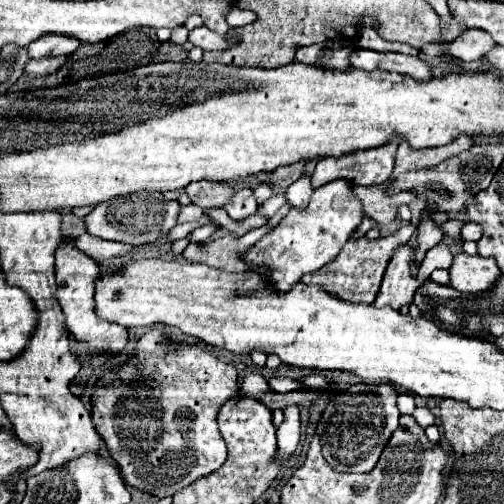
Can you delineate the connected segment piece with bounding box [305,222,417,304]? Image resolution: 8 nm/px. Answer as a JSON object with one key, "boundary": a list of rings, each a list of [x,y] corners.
{"boundary":[[[407,222],[393,234],[393,238],[391,236],[389,238],[377,238],[377,240],[369,240],[365,236],[363,238],[349,238],[345,248],[329,264],[325,264],[325,268],[305,276],[305,284],[319,284],[321,288],[327,288],[329,292],[333,292],[335,296],[341,296],[345,300],[371,304],[379,292],[379,284],[383,278],[385,266],[393,256],[393,250],[399,244],[409,242],[411,236],[415,234],[415,230],[417,230],[417,226]]]}

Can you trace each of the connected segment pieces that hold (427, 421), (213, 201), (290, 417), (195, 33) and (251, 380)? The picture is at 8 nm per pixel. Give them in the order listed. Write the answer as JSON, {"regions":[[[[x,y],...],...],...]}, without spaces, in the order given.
{"regions":[[[[423,406],[423,408],[415,408],[413,418],[417,420],[417,424],[423,424],[423,428],[435,424],[435,416],[433,416],[433,412],[431,412],[427,406]]],[[[193,182],[185,188],[185,192],[191,196],[191,200],[201,206],[201,208],[209,208],[209,206],[225,206],[233,194],[237,192],[229,182]]],[[[295,406],[287,408],[283,424],[277,426],[277,460],[283,460],[285,454],[293,454],[299,442],[299,410]]],[[[207,26],[195,28],[189,32],[189,42],[193,46],[199,46],[203,50],[219,50],[219,48],[227,48],[229,40],[225,36],[219,36],[215,32],[211,32]]],[[[252,371],[245,378],[243,378],[243,384],[241,384],[241,394],[251,397],[258,398],[261,393],[270,392],[271,389],[268,385],[268,381],[259,372]]]]}

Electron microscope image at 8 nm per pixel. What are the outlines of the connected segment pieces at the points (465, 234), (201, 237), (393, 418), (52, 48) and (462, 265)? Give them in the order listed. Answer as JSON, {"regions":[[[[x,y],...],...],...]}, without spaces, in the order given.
{"regions":[[[[467,222],[463,228],[461,228],[461,240],[465,242],[465,240],[479,240],[481,238],[481,230],[477,228],[477,224],[473,224],[473,222]]],[[[206,225],[206,227],[198,227],[191,234],[189,234],[189,240],[191,242],[205,242],[211,238],[211,234],[215,232],[215,227]]],[[[391,384],[351,386],[347,392],[341,392],[325,406],[317,424],[323,456],[337,472],[371,472],[379,460],[381,448],[387,444],[397,424],[397,390]]],[[[47,34],[29,44],[31,58],[41,58],[49,54],[71,54],[81,46],[81,40],[73,36],[61,36],[61,34]]],[[[465,252],[453,254],[453,262],[449,266],[449,282],[455,290],[477,294],[493,286],[493,280],[501,276],[497,262],[493,258],[469,256]]]]}

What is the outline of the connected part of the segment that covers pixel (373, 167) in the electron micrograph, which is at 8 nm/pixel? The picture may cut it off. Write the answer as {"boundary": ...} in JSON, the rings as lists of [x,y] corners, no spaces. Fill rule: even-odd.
{"boundary":[[[395,136],[387,144],[371,150],[343,154],[339,158],[325,156],[317,160],[317,168],[313,172],[313,186],[319,188],[337,178],[349,178],[357,186],[371,186],[387,182],[393,172],[395,152],[401,136]]]}

